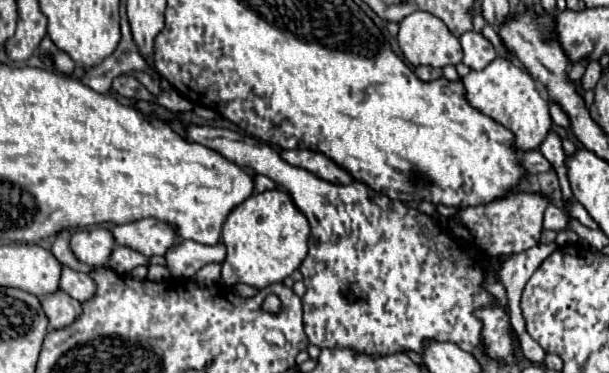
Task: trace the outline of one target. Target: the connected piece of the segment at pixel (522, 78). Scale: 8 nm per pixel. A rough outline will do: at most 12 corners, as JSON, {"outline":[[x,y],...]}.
{"outline":[[497,57],[461,81],[471,107],[539,149],[551,131],[535,79]]}

